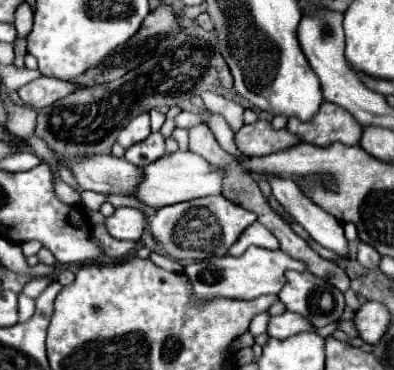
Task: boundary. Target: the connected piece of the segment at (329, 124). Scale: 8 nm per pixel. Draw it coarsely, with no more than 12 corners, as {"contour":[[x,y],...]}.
{"contour":[[324,103],[308,123],[292,117],[288,131],[316,147],[358,145],[360,123]]}

